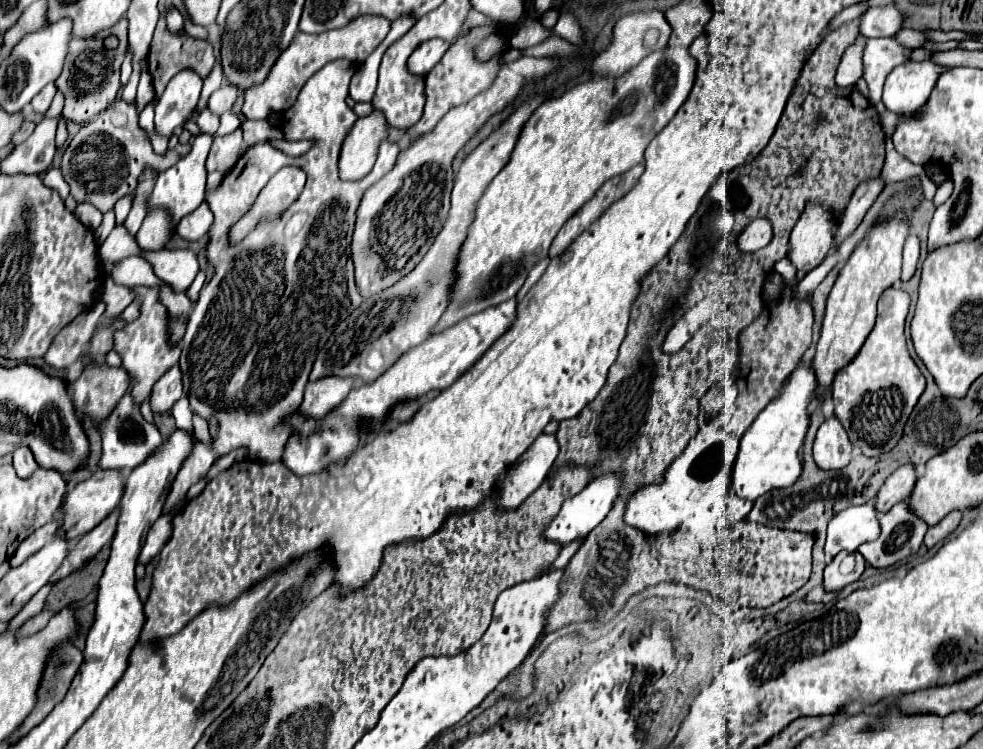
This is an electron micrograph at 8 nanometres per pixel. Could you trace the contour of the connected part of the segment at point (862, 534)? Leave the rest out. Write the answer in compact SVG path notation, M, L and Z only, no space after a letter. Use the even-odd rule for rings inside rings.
M873 502L841 510L827 528L825 554L837 556L841 550L855 552L861 544L879 536L879 514Z

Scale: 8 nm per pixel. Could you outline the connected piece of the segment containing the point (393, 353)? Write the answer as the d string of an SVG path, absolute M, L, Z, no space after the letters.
M541 94L523 102L461 162L459 172L455 174L455 188L451 192L451 210L447 222L435 238L431 250L423 256L415 270L403 276L403 280L363 300L363 304L351 312L351 316L347 316L339 328L335 328L327 344L319 350L309 380L319 380L323 376L351 376L361 378L363 382L373 382L385 370L389 370L403 352L419 346L419 342L425 338L431 338L439 316L447 310L449 304L449 294L455 284L455 260L463 240L467 238L467 226L471 226L471 220L475 220L475 204L479 202L479 196L483 196L487 184L491 184L491 180L501 172L503 164L507 164L519 132L531 118L535 106L543 102L545 98Z

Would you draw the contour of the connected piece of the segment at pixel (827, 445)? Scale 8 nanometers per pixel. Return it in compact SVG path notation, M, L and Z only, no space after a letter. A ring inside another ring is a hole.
M833 416L825 420L817 432L813 444L813 458L821 470L839 470L845 468L851 460L851 442L847 438L845 428Z

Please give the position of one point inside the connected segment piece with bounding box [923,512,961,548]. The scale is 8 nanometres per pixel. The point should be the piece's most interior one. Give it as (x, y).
(936, 533)

